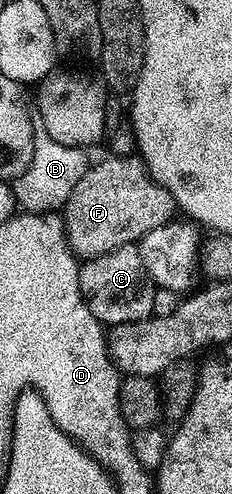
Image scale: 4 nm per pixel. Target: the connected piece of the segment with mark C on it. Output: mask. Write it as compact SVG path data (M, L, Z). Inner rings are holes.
M136 245L119 247L96 259L87 260L80 268L80 288L90 313L94 313L96 320L105 325L133 323L149 318L158 294L140 256L140 248Z

